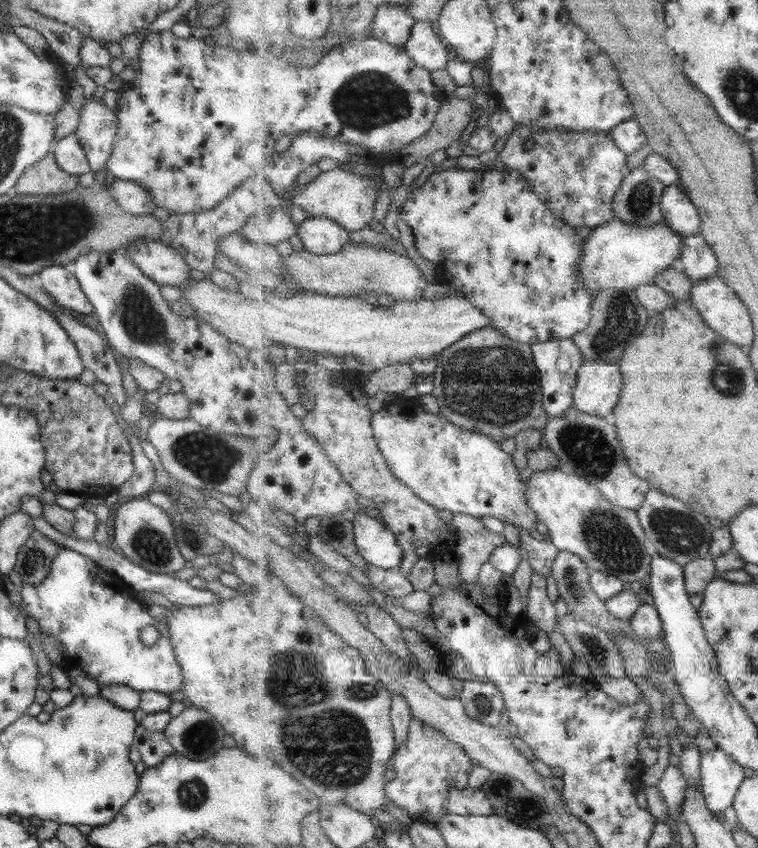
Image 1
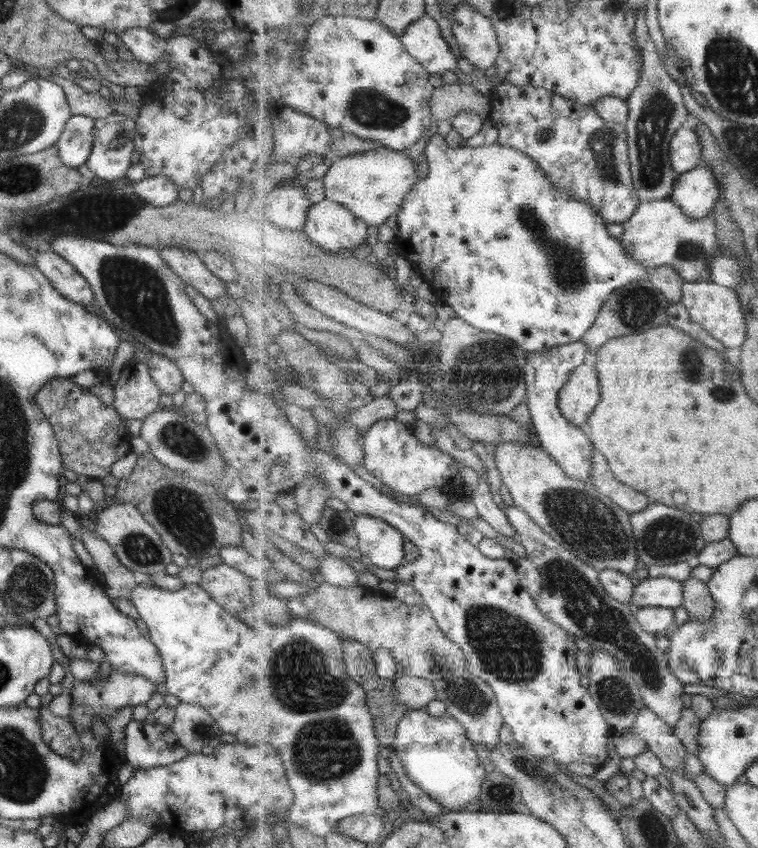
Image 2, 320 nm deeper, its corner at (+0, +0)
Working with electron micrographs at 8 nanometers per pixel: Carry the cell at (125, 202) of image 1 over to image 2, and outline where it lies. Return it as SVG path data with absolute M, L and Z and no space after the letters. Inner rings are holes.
M161 175L145 177L137 181L131 189L145 203L154 207L171 204L177 199L178 192L178 188L168 178Z

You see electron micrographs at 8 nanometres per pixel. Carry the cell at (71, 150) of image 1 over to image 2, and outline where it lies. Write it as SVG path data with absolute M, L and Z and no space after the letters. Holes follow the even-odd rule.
M70 116L59 138L54 142L64 165L76 168L88 159L92 149L94 120L85 116Z

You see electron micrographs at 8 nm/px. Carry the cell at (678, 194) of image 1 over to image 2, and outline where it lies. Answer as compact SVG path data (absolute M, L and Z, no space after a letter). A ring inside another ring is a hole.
M701 165L681 173L676 178L670 200L675 201L691 218L705 218L713 214L722 196L714 171Z

